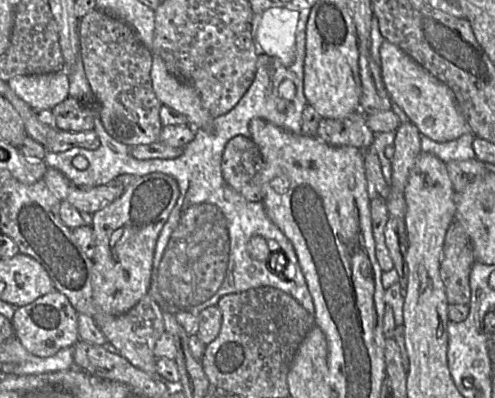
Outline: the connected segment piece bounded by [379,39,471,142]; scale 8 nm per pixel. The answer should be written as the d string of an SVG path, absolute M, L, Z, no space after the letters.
M384 39L379 47L379 63L392 102L405 113L421 134L436 142L448 142L471 133L470 125L457 107L453 91L398 46Z

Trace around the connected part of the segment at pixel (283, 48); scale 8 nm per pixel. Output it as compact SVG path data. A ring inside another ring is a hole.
M286 6L272 7L255 16L252 34L257 46L264 53L277 57L283 65L291 64L299 18L299 11Z

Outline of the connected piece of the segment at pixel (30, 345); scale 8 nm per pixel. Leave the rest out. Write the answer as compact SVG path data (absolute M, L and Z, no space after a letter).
M55 290L17 308L11 324L17 338L30 354L50 357L60 349L73 346L79 340L77 318L78 312L68 298Z

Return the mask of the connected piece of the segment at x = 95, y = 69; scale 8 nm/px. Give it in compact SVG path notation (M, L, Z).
M93 9L79 21L80 55L91 91L101 103L100 122L112 138L127 146L151 144L159 141L161 129L160 108L151 81L153 53L125 22L105 12Z

